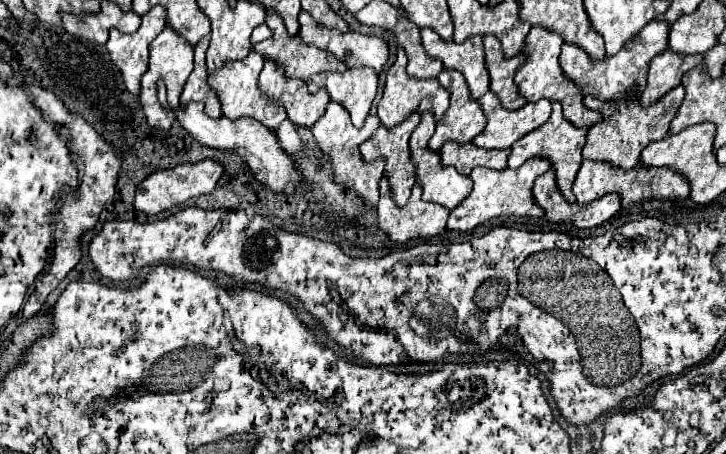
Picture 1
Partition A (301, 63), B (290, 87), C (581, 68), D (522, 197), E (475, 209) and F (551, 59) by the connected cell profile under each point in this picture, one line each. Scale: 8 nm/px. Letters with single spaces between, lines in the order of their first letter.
A
B
C
D E
F

